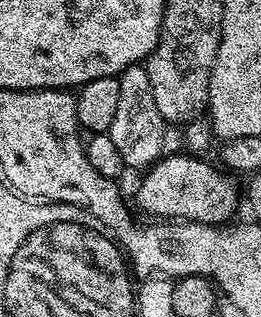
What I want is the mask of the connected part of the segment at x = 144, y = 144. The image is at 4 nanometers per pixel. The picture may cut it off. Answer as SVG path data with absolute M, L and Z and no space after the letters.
M145 66L130 67L117 78L120 81L120 102L116 105L116 117L112 120L108 134L116 144L116 149L119 150L127 168L149 168L163 158L164 133L168 124L160 109L156 109L152 81L148 81Z

